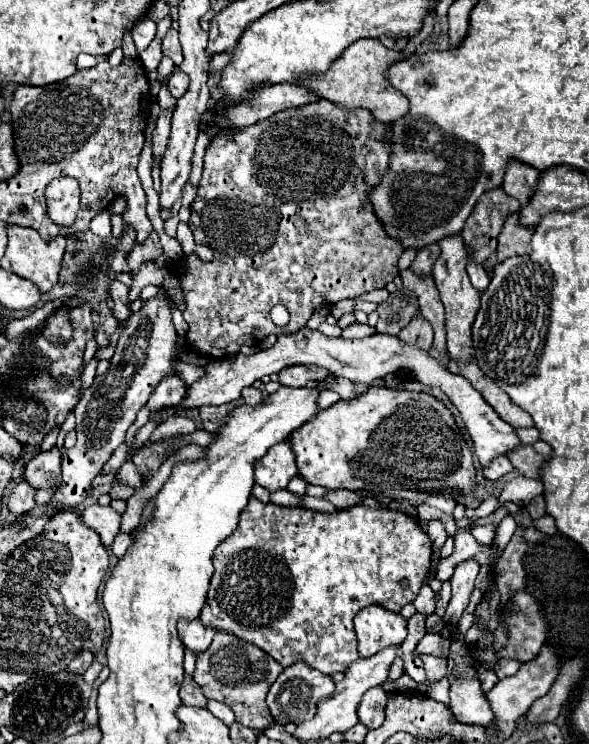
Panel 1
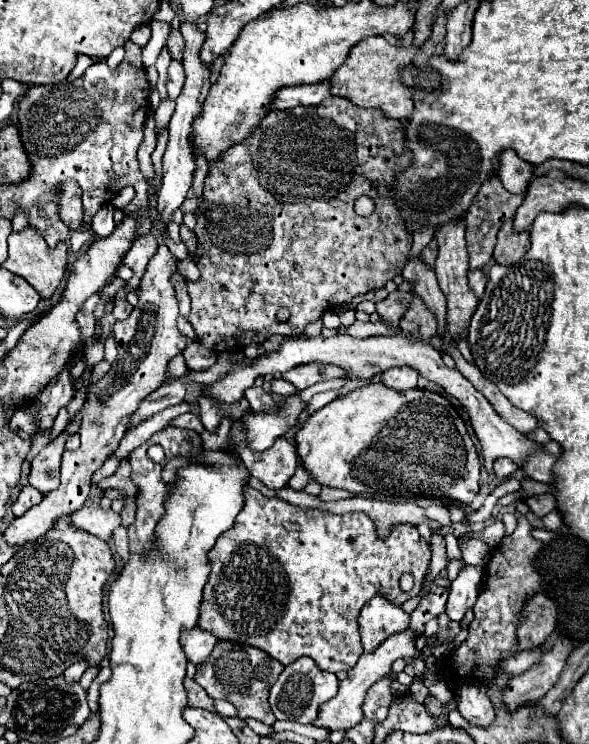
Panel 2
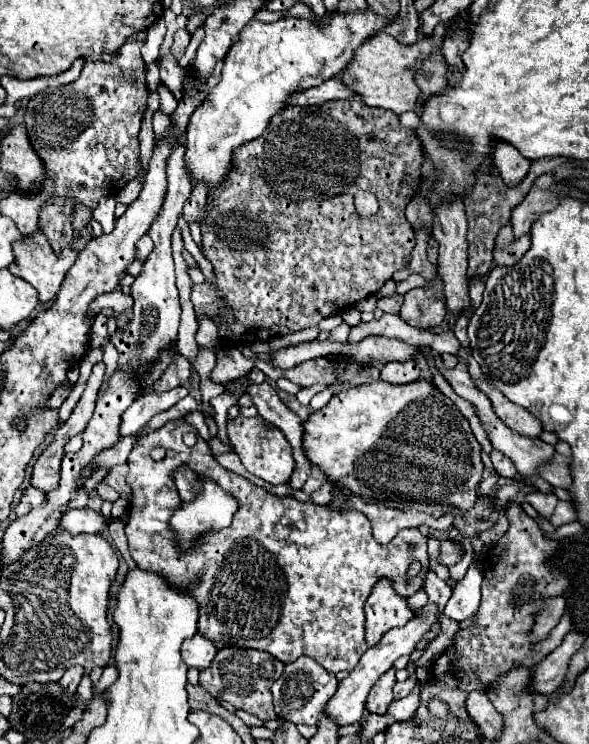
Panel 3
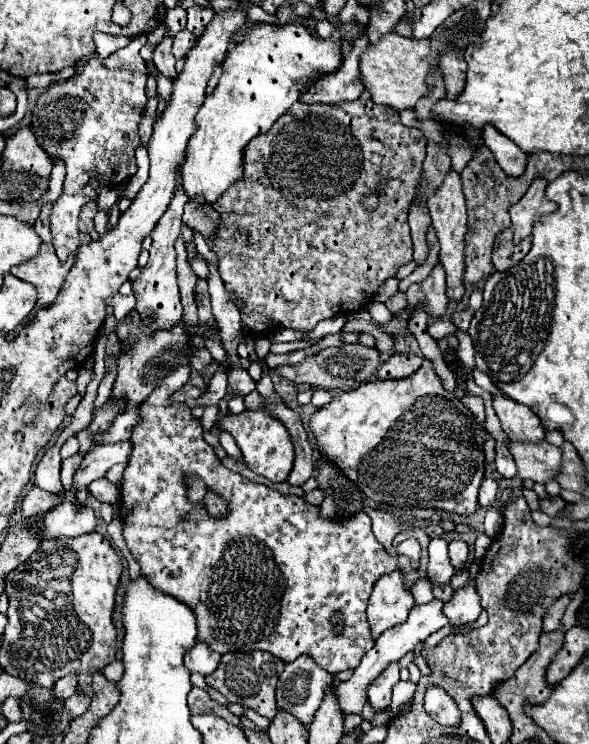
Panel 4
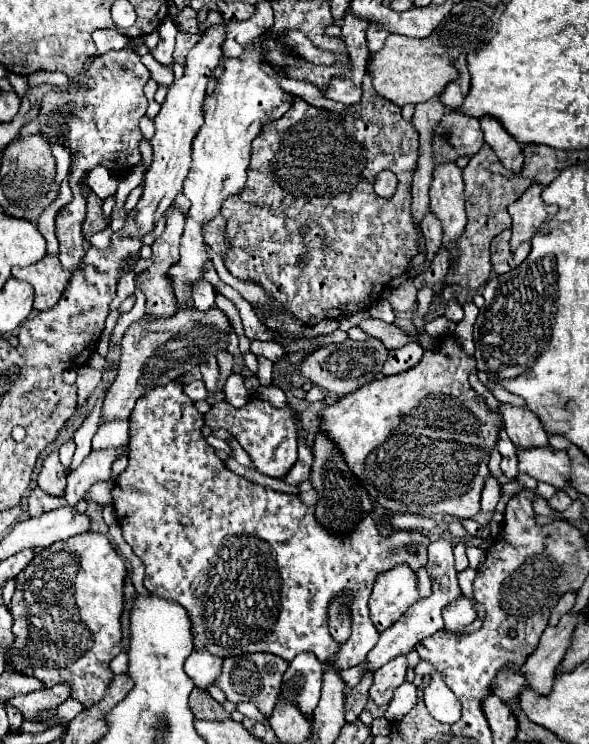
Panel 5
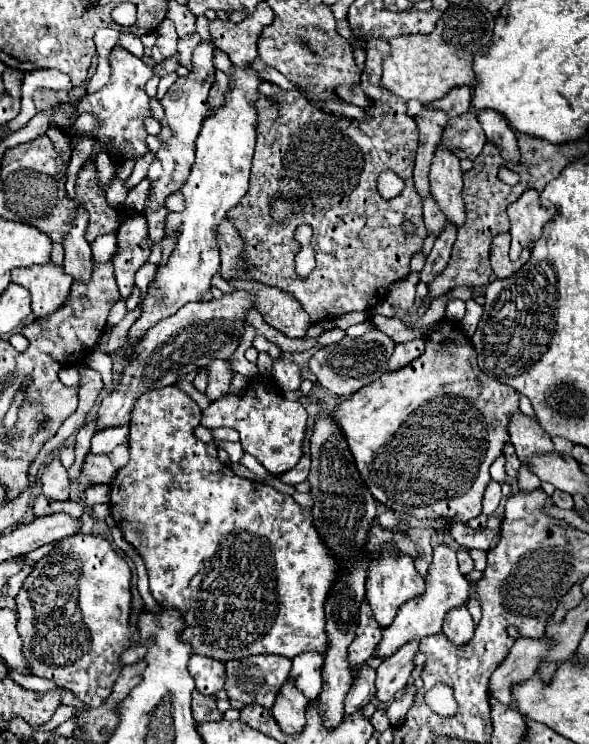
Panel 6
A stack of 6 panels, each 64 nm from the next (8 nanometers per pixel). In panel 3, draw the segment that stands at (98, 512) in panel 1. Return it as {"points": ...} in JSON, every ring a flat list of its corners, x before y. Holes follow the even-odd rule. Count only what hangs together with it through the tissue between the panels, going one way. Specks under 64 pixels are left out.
{"points":[[74,508,74,510,66,510,58,522,58,528,68,530,72,534,98,534,104,528,106,520,100,512,92,510,92,508]]}

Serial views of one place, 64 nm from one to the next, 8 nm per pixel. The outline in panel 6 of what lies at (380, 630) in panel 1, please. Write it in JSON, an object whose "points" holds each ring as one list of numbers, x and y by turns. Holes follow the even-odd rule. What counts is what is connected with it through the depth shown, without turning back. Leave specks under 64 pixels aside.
{"points":[[390,542,380,544,380,556,376,556,370,562,368,580,366,580,366,600,368,600,368,606,372,608,376,622,380,624,380,628,390,626,392,620,396,618,400,604,404,604,410,598,420,596,420,592,424,592,424,578,416,570,412,556,400,552,396,548,396,544,390,544]]}

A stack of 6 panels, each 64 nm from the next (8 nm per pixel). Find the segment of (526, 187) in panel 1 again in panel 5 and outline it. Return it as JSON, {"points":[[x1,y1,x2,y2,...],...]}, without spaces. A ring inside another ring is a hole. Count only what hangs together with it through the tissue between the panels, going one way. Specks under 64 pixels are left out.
{"points":[[482,116,480,124,482,124,482,130,484,130,484,140,492,146,492,150,496,152,500,162,506,168,510,168,512,172,518,172,522,168,524,156,522,156,520,144,516,144,514,136,508,134,502,128,502,124,498,120,494,120,492,116]]}

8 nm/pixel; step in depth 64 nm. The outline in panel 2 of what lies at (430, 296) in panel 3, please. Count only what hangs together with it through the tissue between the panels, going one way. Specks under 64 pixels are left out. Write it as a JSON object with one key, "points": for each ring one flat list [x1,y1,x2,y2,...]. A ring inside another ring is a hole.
{"points":[[414,294,406,314,400,318,400,328,430,340,438,330,438,320,436,314,424,304,424,300,418,294]]}

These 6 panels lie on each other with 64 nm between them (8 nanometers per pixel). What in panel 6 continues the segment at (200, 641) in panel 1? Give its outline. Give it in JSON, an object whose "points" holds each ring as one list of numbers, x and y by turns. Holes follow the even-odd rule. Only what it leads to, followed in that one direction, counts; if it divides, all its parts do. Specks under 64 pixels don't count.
{"points":[[192,656,188,670,196,680,196,690,202,692,204,696,214,696,220,690,224,690,224,682,226,682,224,664,206,656]]}

